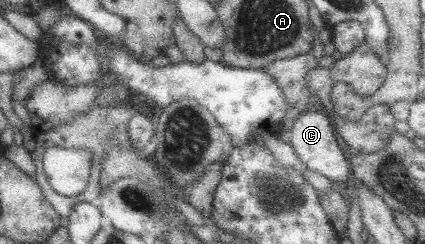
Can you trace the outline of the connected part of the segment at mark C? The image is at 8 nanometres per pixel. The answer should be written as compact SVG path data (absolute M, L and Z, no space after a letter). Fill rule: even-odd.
M304 110L294 118L292 125L286 125L289 126L286 140L293 147L295 154L304 163L306 169L320 173L331 182L344 183L347 179L346 175L350 171L350 163L346 163L346 159L336 143L332 122L325 112Z

